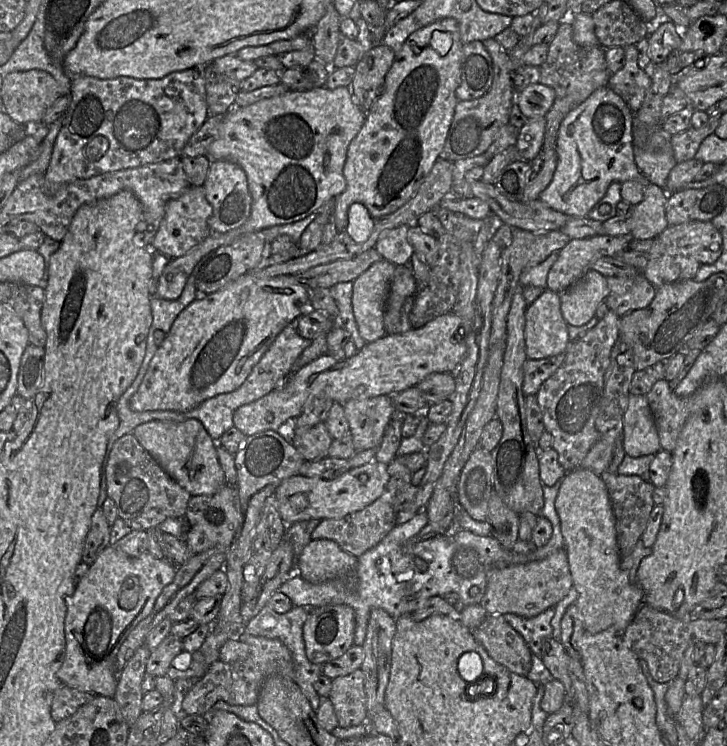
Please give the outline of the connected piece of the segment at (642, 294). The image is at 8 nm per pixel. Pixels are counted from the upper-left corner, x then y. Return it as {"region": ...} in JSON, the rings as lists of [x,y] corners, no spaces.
{"region":[[[642,274],[632,277],[607,277],[607,284],[609,294],[604,303],[619,317],[648,307],[656,294],[656,287]]]}

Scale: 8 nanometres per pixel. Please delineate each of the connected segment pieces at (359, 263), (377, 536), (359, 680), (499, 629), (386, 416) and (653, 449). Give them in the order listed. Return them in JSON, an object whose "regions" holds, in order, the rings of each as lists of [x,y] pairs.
{"regions":[[[[372,247],[353,258],[315,266],[294,276],[307,288],[330,288],[338,282],[354,281],[373,263],[382,259],[378,251]]],[[[395,457],[387,465],[389,480],[383,494],[362,510],[350,513],[338,519],[320,520],[319,524],[311,534],[312,540],[332,540],[336,542],[342,550],[352,554],[357,558],[367,550],[376,546],[383,539],[383,537],[387,535],[388,532],[396,525],[396,512],[393,509],[393,501],[396,495],[403,489],[403,487],[411,483],[411,477],[413,473],[397,457]]],[[[358,669],[332,680],[328,699],[332,702],[341,728],[367,723],[364,674]]],[[[488,614],[473,632],[495,662],[517,675],[527,677],[532,666],[532,652],[503,615]]],[[[380,395],[365,399],[351,399],[342,406],[355,451],[377,449],[394,414],[390,397]]],[[[629,395],[623,416],[623,448],[630,457],[655,455],[661,450],[654,417],[645,395]]]]}

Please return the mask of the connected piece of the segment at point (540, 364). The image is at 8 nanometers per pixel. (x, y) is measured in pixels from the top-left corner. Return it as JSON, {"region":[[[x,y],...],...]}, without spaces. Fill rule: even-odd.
{"region":[[[566,353],[545,359],[529,359],[524,362],[522,390],[525,396],[536,395],[541,385],[563,364]]]}

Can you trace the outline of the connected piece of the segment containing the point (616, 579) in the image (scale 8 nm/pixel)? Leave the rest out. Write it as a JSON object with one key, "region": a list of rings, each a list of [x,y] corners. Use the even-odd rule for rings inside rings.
{"region":[[[582,468],[567,472],[557,493],[555,509],[560,520],[573,587],[578,593],[575,605],[584,630],[597,634],[615,627],[623,636],[624,630],[642,606],[644,594],[636,583],[630,582],[628,571],[620,568],[615,517],[600,475]]]}

